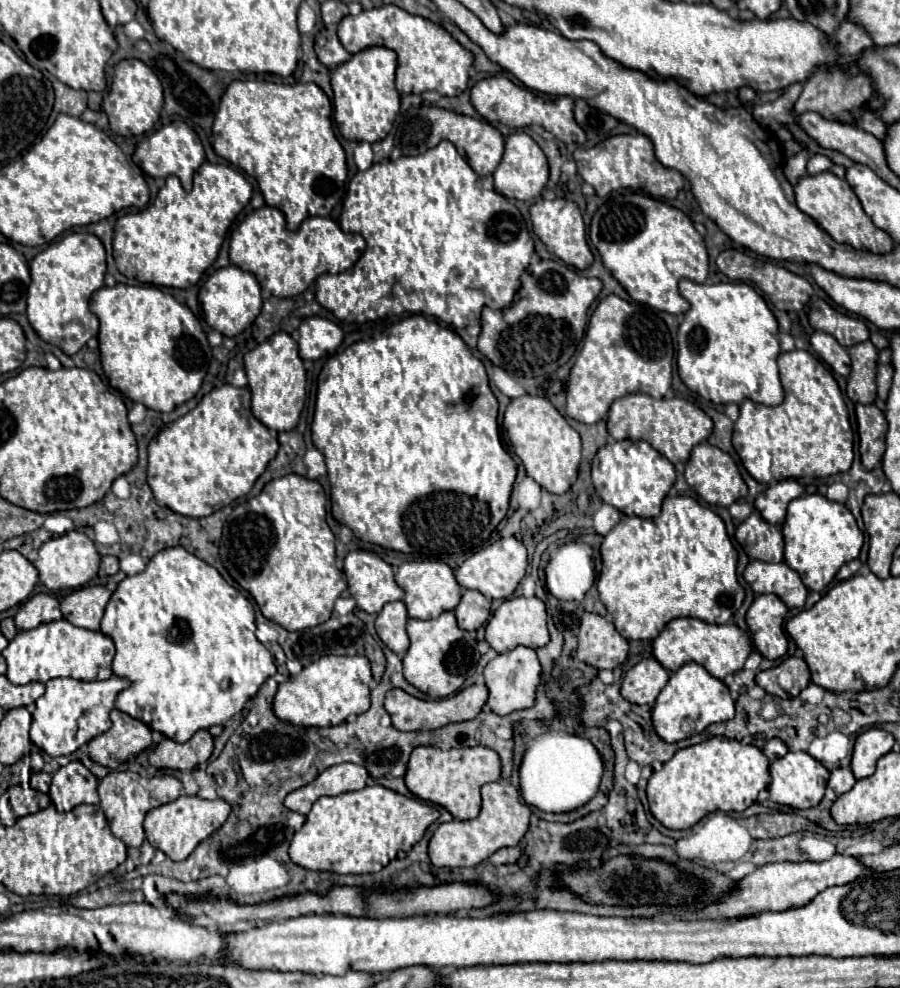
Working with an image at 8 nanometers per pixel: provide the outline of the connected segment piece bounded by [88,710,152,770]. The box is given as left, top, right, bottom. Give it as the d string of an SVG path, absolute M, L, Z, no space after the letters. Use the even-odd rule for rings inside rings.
M112 710L110 720L112 728L88 742L88 754L94 762L116 770L128 756L134 756L152 744L152 730L120 710Z

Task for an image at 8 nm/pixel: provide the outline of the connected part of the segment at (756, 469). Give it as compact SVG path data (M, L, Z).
M806 350L782 352L778 356L778 368L786 394L782 404L740 404L740 418L734 424L732 442L744 468L762 484L800 476L824 478L850 470L854 431L843 393L832 372Z

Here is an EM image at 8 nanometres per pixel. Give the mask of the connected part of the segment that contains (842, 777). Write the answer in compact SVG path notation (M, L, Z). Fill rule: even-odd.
M836 768L828 780L828 788L832 788L838 796L852 790L854 784L856 784L856 778L854 778L850 768Z

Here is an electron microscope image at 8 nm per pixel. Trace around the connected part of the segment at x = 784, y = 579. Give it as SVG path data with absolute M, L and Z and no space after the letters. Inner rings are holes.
M752 560L744 570L744 580L756 594L776 594L788 608L802 608L808 588L788 564Z

